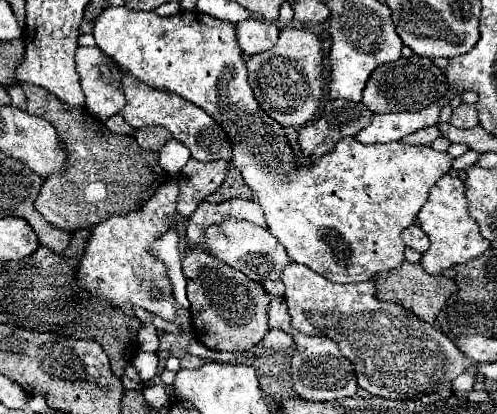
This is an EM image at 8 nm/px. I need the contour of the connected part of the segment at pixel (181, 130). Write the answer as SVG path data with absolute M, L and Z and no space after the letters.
M123 68L121 70L121 86L127 98L125 108L121 110L123 120L133 126L133 128L143 128L143 126L163 126L167 128L175 140L179 140L183 146L189 148L191 158L199 162L213 162L213 160L225 160L231 164L231 144L225 134L225 130L201 108L195 104L187 102L185 98L171 94L171 92L161 92L157 88L149 88L137 80L133 80Z

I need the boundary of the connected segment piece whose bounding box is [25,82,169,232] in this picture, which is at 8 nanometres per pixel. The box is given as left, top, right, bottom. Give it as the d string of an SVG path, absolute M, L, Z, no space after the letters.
M25 82L25 96L27 114L41 116L53 124L67 150L65 170L49 174L35 200L35 208L53 226L67 232L91 228L111 214L125 214L141 208L141 202L149 200L155 190L167 182L169 174L159 166L159 154L141 150L133 136L109 132L107 126L93 120L85 108L67 106L41 86Z

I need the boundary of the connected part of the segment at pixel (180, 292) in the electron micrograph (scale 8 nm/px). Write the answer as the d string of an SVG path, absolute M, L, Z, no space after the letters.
M168 230L162 234L152 245L151 254L161 260L168 268L168 278L173 282L173 296L183 310L189 310L189 300L186 293L186 279L182 272L181 254L179 252L178 234Z

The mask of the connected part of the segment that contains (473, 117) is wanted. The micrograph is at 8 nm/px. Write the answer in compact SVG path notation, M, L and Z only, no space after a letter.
M459 104L457 108L453 108L453 116L451 116L451 124L455 128L473 128L479 124L479 118L477 118L477 110L473 104Z

